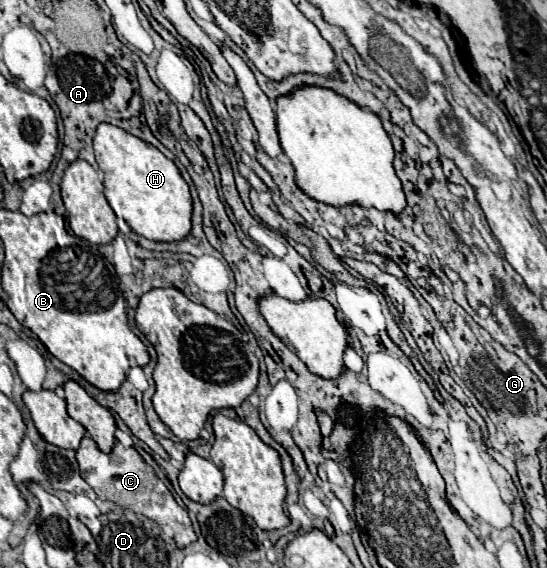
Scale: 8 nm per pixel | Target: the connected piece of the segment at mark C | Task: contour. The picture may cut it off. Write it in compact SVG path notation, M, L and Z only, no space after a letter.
M86 436L80 442L80 448L76 450L76 460L80 462L78 464L80 474L94 488L98 498L112 500L122 508L144 514L144 516L152 518L154 522L158 522L160 526L168 524L174 530L174 540L176 540L178 548L184 548L196 540L196 532L194 532L188 512L182 506L178 506L178 502L170 494L170 490L154 474L152 466L148 466L134 448L124 448L120 442L116 442L114 450L110 454L104 454L96 446L96 442L90 436Z

